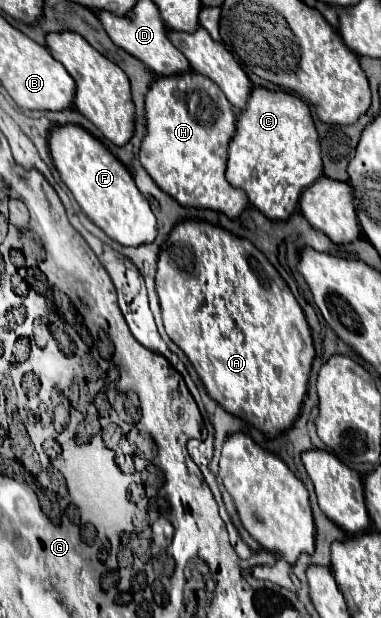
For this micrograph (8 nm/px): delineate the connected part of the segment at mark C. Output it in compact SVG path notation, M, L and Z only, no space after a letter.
M254 87L230 141L226 179L244 189L250 203L268 219L288 219L298 207L302 189L318 177L322 177L322 157L308 105L286 91Z

